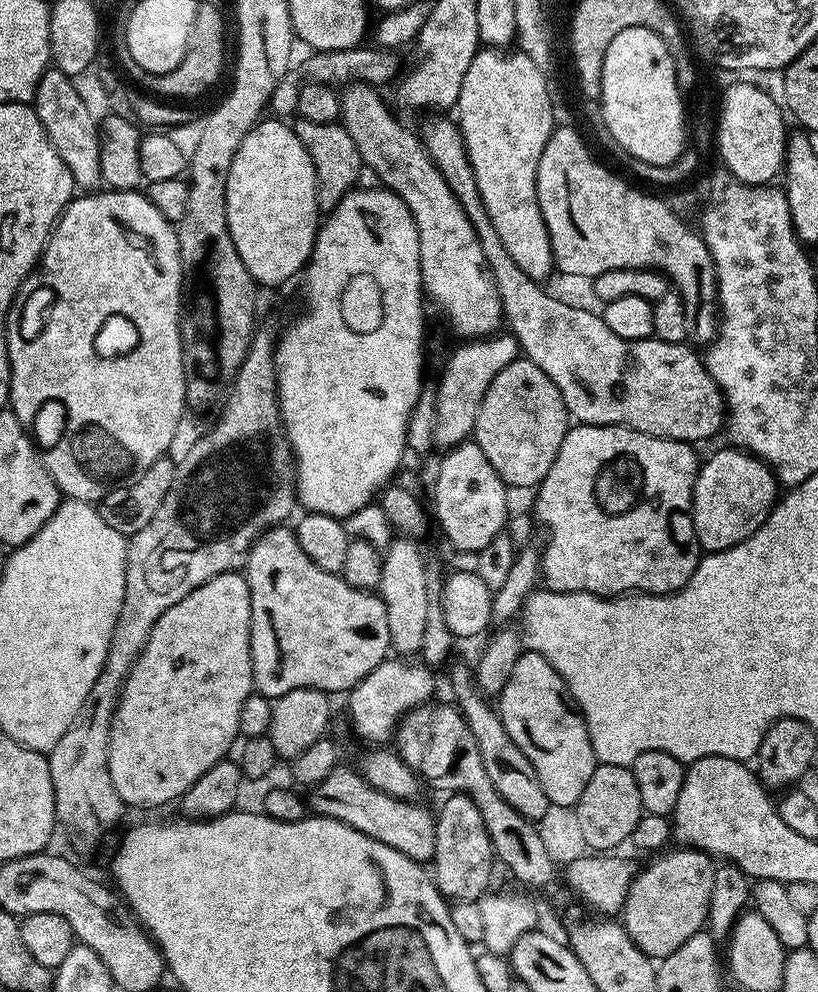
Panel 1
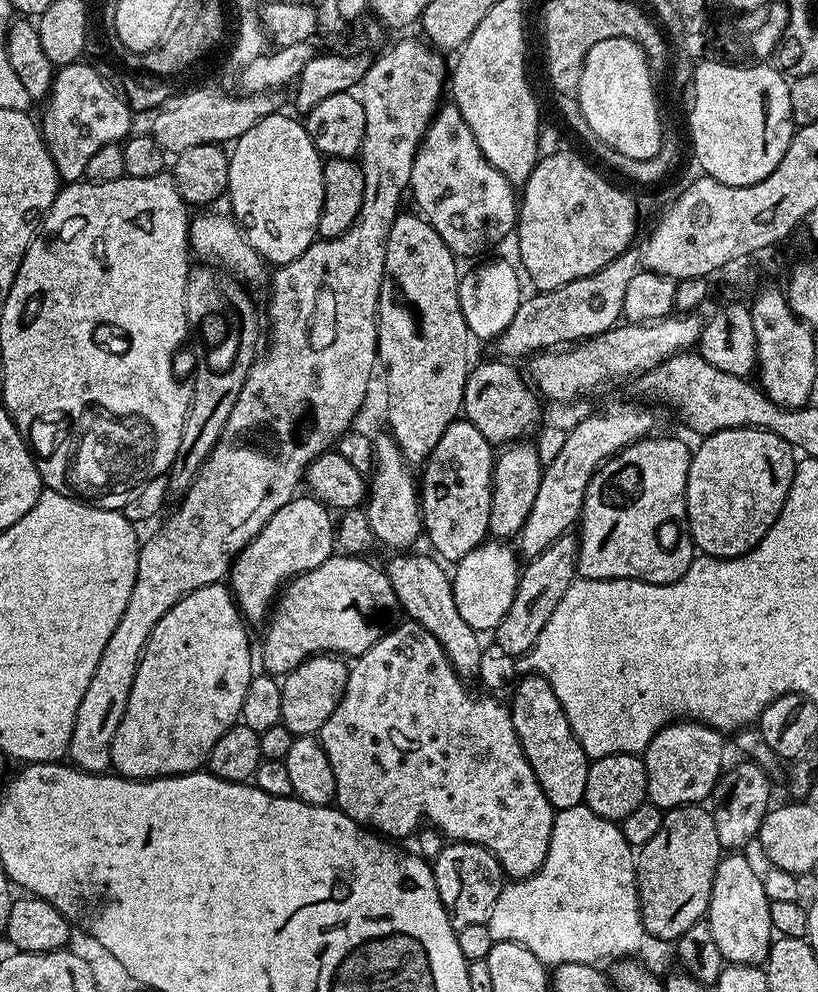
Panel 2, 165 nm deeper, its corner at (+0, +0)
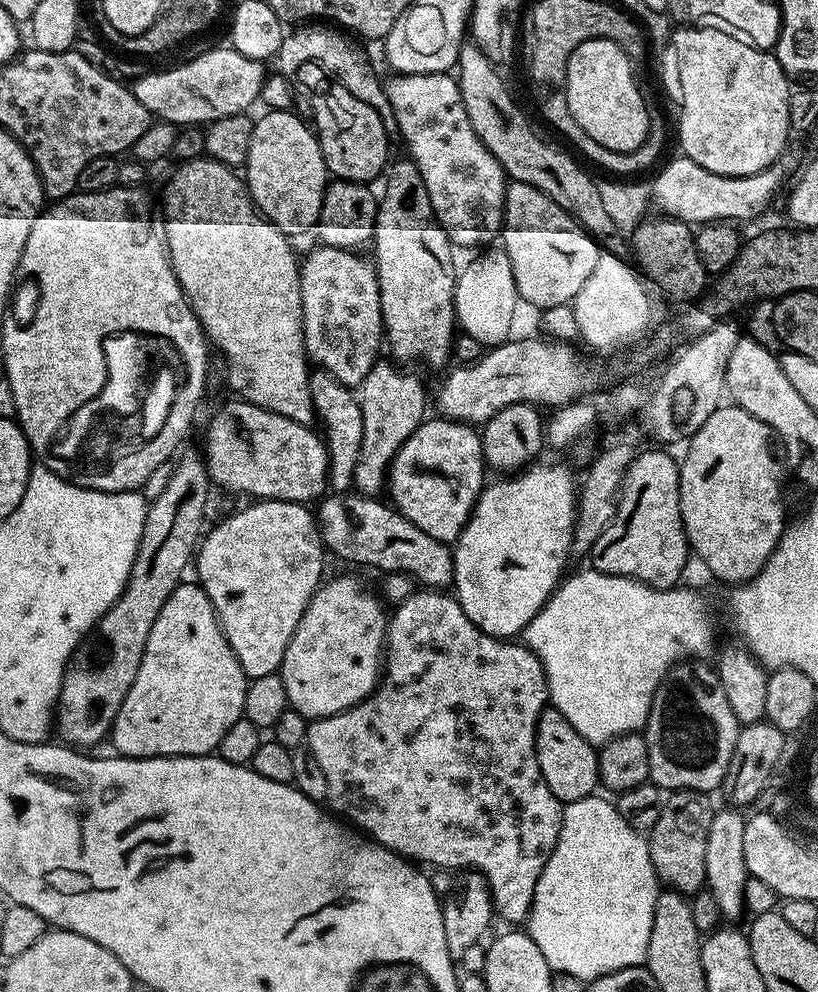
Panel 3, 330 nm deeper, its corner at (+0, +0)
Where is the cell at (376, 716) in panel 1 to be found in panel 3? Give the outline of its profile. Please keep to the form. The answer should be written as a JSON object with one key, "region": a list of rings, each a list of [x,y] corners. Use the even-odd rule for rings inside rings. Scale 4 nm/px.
{"region":[[[417,590],[410,598],[406,598],[406,602],[395,605],[393,612],[396,613],[391,613],[388,621],[386,651],[382,657],[382,675],[375,690],[362,702],[347,708],[345,712],[325,716],[323,720],[309,723],[306,747],[314,754],[314,758],[318,758],[318,766],[322,766],[322,771],[326,773],[327,803],[332,804],[331,811],[339,814],[345,821],[353,820],[348,822],[355,825],[365,837],[371,838],[375,843],[381,844],[391,852],[396,852],[399,856],[419,862],[421,865],[430,864],[433,869],[481,872],[492,892],[495,915],[499,919],[501,916],[502,919],[509,920],[512,923],[509,925],[519,925],[516,924],[519,920],[521,923],[528,919],[538,878],[550,854],[556,848],[564,817],[564,804],[553,794],[550,786],[546,786],[546,778],[542,778],[536,753],[538,718],[549,703],[548,679],[542,662],[528,649],[527,644],[491,636],[478,630],[478,626],[474,626],[474,622],[466,618],[455,595],[447,591]]]}

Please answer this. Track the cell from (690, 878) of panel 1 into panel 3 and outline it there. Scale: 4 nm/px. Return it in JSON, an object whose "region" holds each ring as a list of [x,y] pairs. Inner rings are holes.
{"region":[[[676,790],[665,799],[662,815],[647,833],[648,849],[656,879],[674,892],[695,894],[706,884],[706,842],[710,838],[710,822],[714,805],[703,792]]]}

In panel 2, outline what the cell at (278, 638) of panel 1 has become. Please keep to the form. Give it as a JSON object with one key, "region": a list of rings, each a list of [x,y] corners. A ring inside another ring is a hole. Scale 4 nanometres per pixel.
{"region":[[[334,554],[329,560],[322,562],[322,566],[314,566],[314,570],[292,577],[275,597],[274,607],[267,621],[268,633],[264,636],[264,664],[268,667],[265,669],[272,674],[287,674],[311,656],[361,656],[390,631],[399,612],[400,603],[394,594],[394,586],[390,586],[390,578],[379,563],[371,564],[368,558],[359,556]]]}

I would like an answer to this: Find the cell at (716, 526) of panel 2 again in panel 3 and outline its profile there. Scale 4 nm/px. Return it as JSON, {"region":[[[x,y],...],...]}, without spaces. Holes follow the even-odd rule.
{"region":[[[721,406],[717,408],[714,414],[710,414],[710,418],[706,418],[706,422],[702,422],[702,426],[700,429],[691,436],[688,440],[689,453],[686,454],[686,458],[684,461],[679,463],[680,466],[680,513],[682,514],[682,522],[684,523],[684,533],[686,534],[686,538],[688,539],[688,547],[694,553],[695,559],[696,556],[701,560],[702,563],[705,564],[706,567],[709,568],[710,571],[713,572],[714,575],[717,576],[720,580],[725,580],[728,583],[728,586],[735,586],[737,584],[745,584],[747,580],[752,580],[759,574],[762,570],[762,566],[766,566],[766,562],[770,558],[770,554],[776,548],[776,543],[780,540],[780,535],[784,533],[786,527],[786,519],[784,520],[784,500],[780,497],[780,484],[782,488],[782,481],[786,476],[786,468],[782,463],[782,452],[778,447],[777,437],[774,435],[773,430],[770,426],[766,426],[766,422],[762,422],[758,418],[754,418],[750,414],[746,414],[746,410],[742,410],[741,408],[737,408],[735,406]]]}

